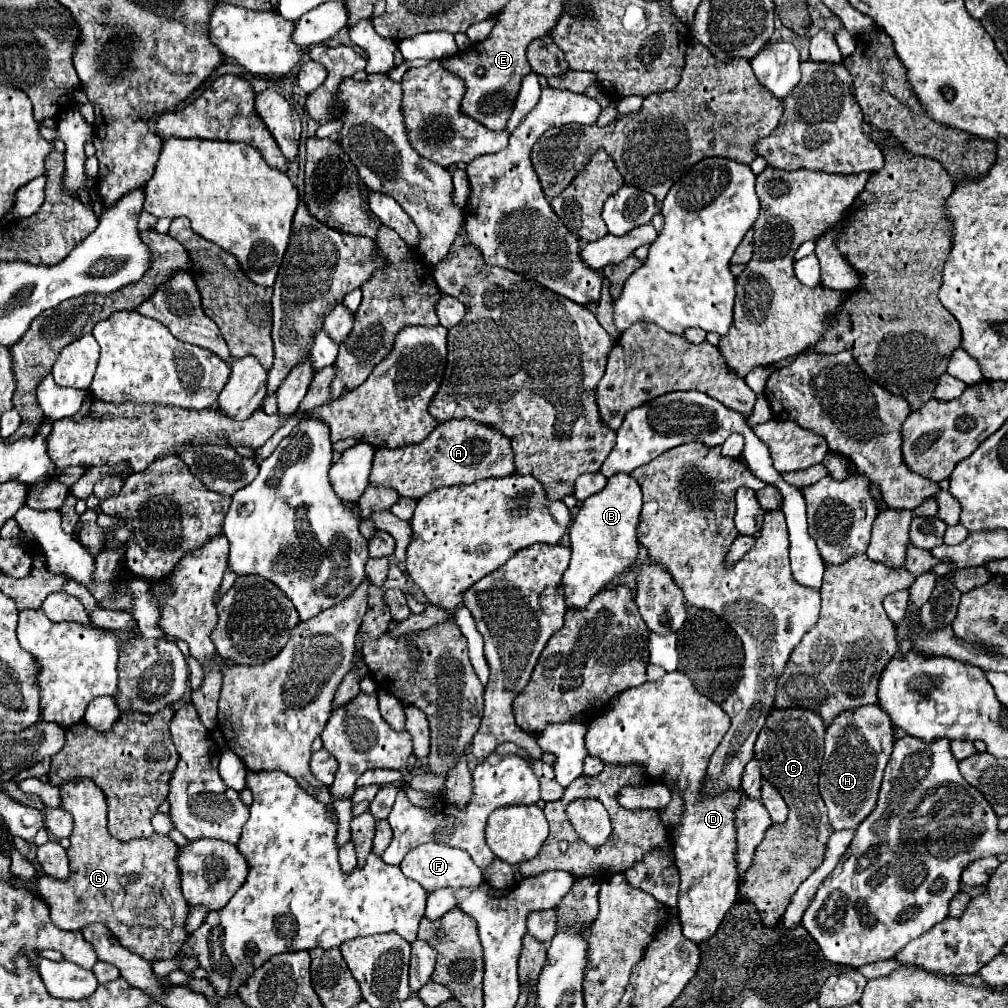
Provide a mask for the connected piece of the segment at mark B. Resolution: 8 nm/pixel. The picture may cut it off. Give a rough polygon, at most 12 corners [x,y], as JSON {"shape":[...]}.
{"shape":[[627,473],[579,507],[563,589],[583,609],[639,559]]}

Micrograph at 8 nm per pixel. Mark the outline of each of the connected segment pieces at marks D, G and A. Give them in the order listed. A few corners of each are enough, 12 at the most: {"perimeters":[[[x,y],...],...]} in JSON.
{"perimeters":[[[685,673],[627,689],[589,723],[605,765],[685,801],[669,841],[681,929],[737,901],[735,811],[703,793],[729,715]],[[93,781],[65,783],[71,877],[37,893],[59,929],[103,923],[149,963],[177,957],[179,847],[107,831]],[[475,421],[375,449],[369,481],[421,499],[511,475],[511,441]]]}

